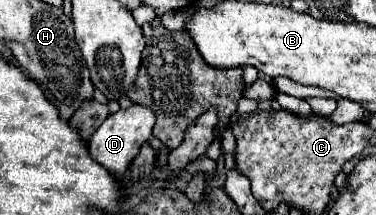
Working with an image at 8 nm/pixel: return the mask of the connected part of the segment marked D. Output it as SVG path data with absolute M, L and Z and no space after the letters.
M133 105L133 107L125 109L125 111L117 111L117 113L109 115L103 121L103 125L93 133L93 137L89 141L89 155L99 165L103 165L117 181L121 181L123 175L125 175L125 171L127 171L127 167L137 157L141 145L145 141L149 141L153 123L155 123L153 111L147 109L147 107L143 107L143 105Z

